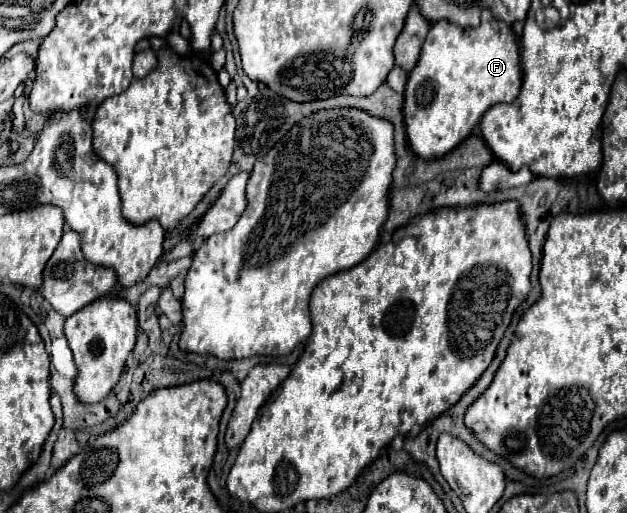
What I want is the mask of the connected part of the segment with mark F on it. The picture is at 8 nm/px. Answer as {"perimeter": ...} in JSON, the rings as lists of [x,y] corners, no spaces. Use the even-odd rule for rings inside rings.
{"perimeter":[[[483,18],[477,28],[463,30],[451,22],[431,26],[417,66],[405,84],[405,134],[409,148],[425,160],[441,158],[459,146],[479,118],[499,102],[513,102],[521,86],[519,48],[509,24]]]}

